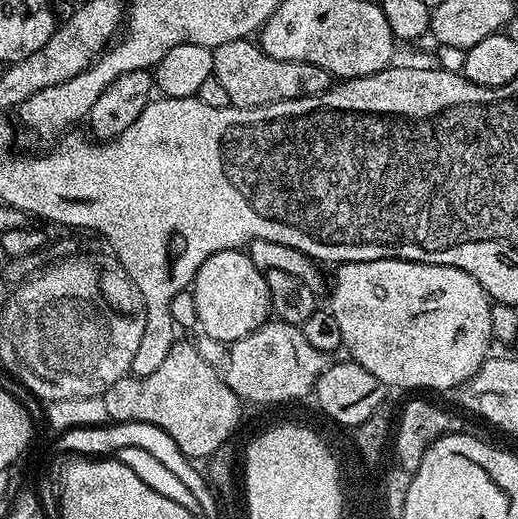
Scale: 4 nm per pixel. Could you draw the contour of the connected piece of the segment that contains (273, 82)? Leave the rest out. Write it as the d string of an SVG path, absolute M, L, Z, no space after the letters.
M250 39L228 41L213 48L214 76L228 93L231 107L263 107L276 101L292 101L296 97L312 97L327 91L332 85L332 77L320 65L304 61L276 61L264 53L257 42Z

